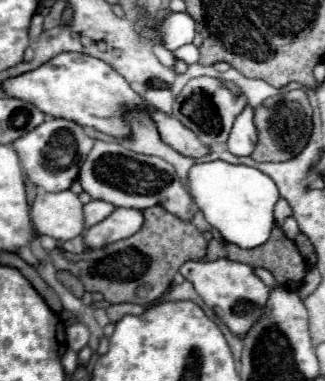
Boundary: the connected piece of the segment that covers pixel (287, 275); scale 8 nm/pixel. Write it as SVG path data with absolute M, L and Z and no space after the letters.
M274 226L272 230L272 236L266 244L258 246L258 248L252 248L252 250L244 250L244 248L238 248L236 244L218 244L216 240L212 240L208 244L208 256L206 260L218 260L218 258L228 258L228 260L236 260L236 262L244 262L244 264L250 264L254 268L266 268L274 274L274 278L278 280L280 286L284 288L290 288L290 290L296 290L304 278L304 272L306 272L306 262L304 258L300 256L296 244L292 240L288 240L280 226Z

